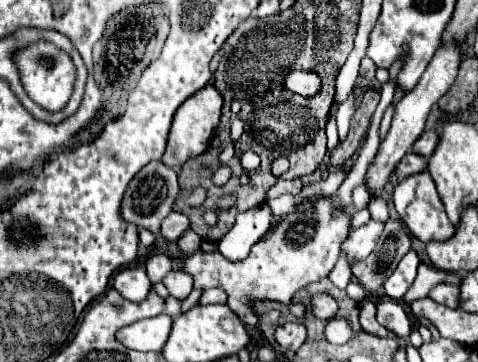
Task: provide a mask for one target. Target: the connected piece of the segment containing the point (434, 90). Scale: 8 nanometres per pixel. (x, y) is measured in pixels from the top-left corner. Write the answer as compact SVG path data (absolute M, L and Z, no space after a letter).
M458 43L440 45L440 49L436 49L436 57L432 57L432 61L428 63L428 69L424 71L424 77L420 77L420 85L416 85L416 89L412 89L412 93L406 93L406 97L396 105L390 133L384 139L384 143L380 145L380 151L378 151L376 159L370 163L368 173L366 173L366 187L370 191L380 191L386 185L386 181L388 181L390 173L394 171L394 167L398 165L398 161L410 151L414 141L420 137L420 133L424 131L426 119L430 115L430 109L452 87L452 83L458 75L460 61L462 61L462 47Z

